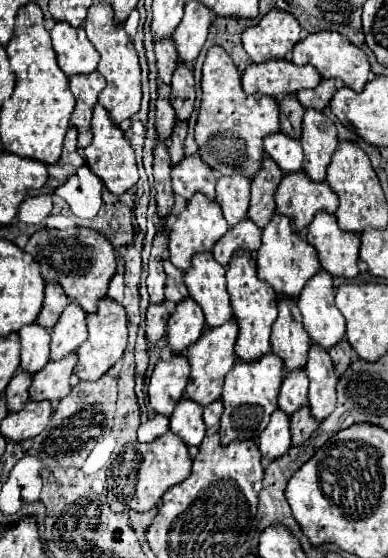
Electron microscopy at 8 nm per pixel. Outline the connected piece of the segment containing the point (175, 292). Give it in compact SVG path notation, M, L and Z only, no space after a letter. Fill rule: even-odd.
M163 261L163 267L165 267L165 273L167 273L165 299L173 301L173 303L187 299L187 287L183 283L183 273L171 261Z

